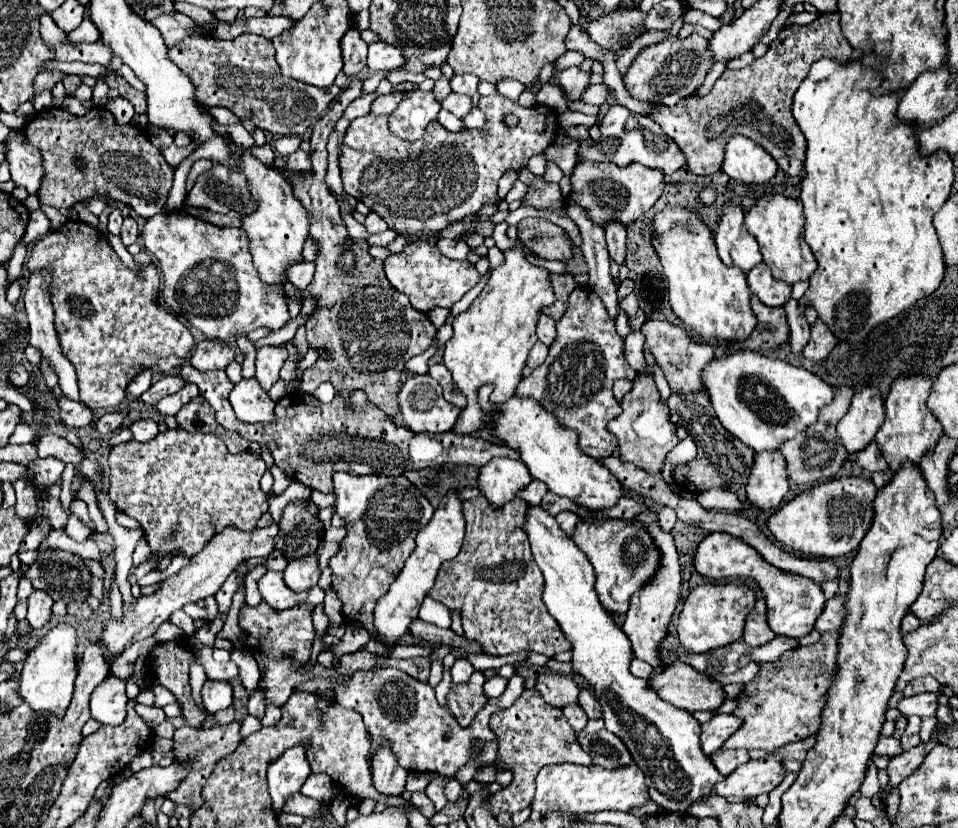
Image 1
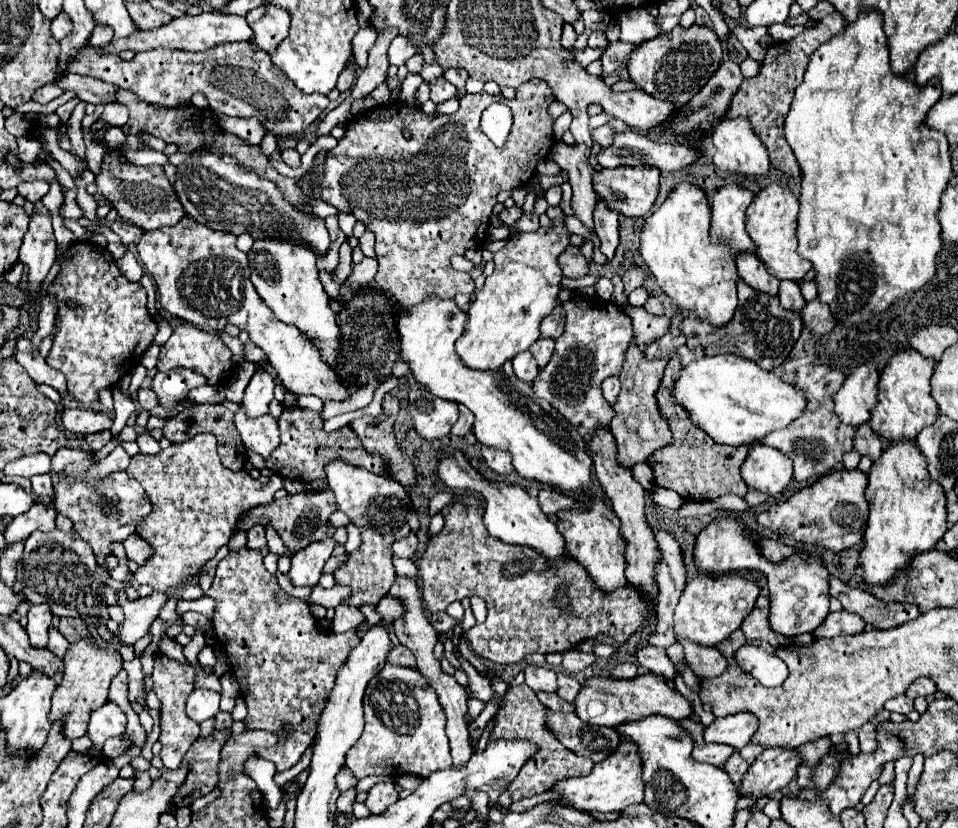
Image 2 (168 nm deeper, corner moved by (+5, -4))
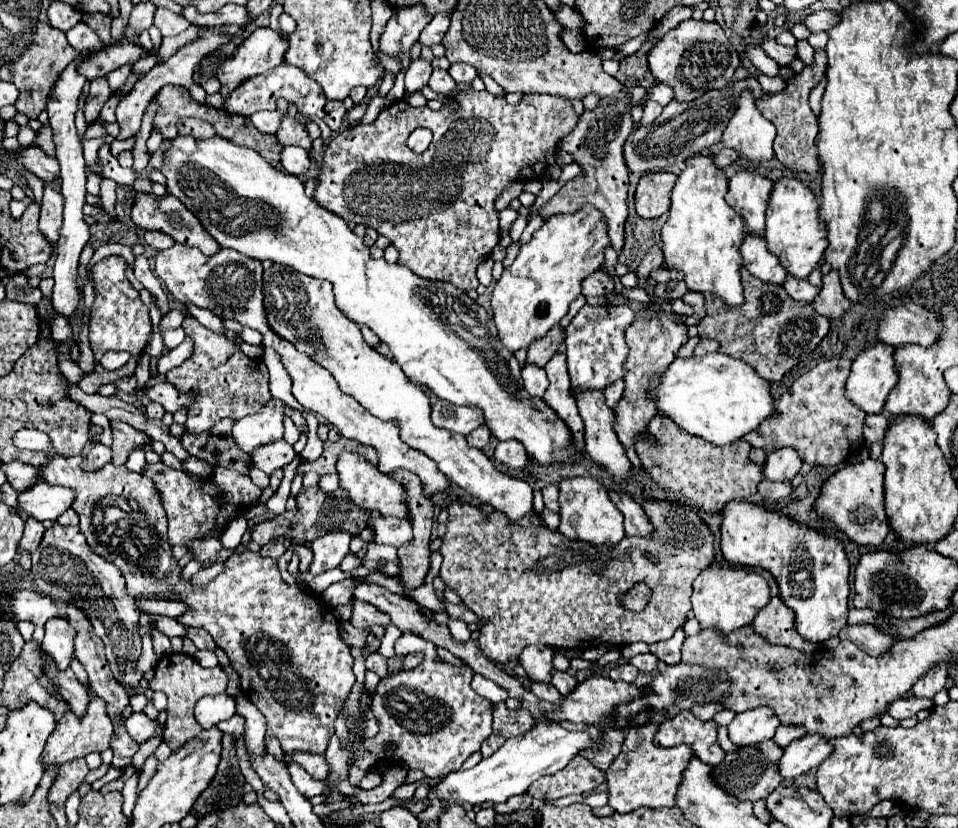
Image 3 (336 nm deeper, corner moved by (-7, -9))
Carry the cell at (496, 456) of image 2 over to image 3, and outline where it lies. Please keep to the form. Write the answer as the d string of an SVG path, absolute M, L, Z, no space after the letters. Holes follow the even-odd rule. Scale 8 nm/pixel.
M514 439L498 443L498 447L494 449L494 457L496 457L496 461L500 461L512 469L522 469L526 465L526 459L528 459L524 445L520 445Z

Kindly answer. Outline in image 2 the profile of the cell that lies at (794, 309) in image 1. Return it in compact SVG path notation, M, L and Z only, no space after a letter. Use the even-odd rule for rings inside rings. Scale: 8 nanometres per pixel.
M782 280L778 298L780 298L780 304L784 308L794 310L794 312L800 312L804 308L804 304L806 304L806 300L804 300L804 296L800 292L798 282L790 282L790 280Z

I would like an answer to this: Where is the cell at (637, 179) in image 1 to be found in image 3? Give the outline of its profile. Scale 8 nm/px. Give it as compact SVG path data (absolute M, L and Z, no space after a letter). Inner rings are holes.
M662 171L644 173L634 193L636 213L644 219L654 219L664 215L670 209L670 193L672 193L674 181L676 181L676 175L672 173L662 173Z

